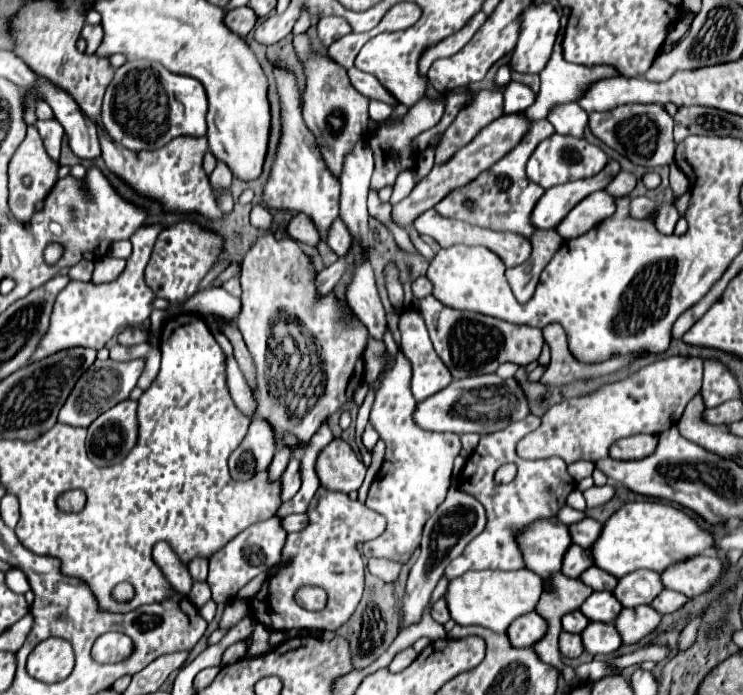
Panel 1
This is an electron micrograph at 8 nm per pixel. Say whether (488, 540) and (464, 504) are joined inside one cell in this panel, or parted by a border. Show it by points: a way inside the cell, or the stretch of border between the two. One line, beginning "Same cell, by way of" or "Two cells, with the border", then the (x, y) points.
Two cells, with the border (444, 572), (448, 564), (462, 554), (466, 546), (478, 534), (484, 531), (487, 524), (487, 514), (482, 503), (473, 494), (466, 492), (456, 481)

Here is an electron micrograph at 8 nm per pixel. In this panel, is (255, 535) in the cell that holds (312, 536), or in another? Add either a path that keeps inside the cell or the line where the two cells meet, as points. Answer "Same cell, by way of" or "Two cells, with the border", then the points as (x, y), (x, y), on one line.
Two cells, with the border (280, 566), (280, 563), (282, 561), (282, 552), (284, 546), (286, 545), (287, 533)

